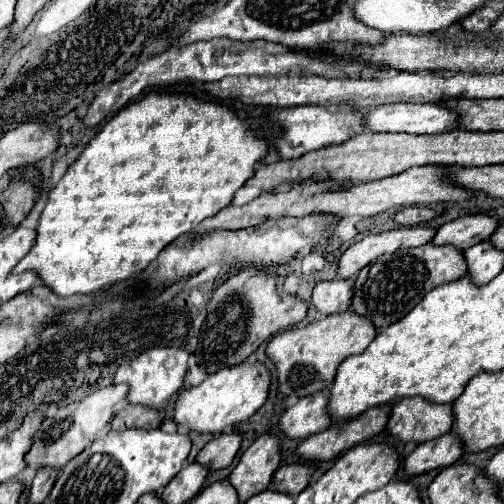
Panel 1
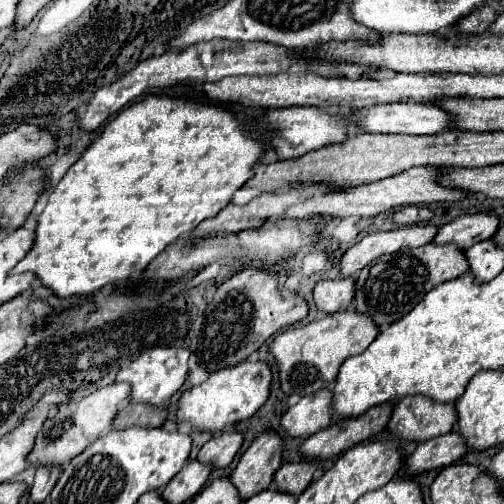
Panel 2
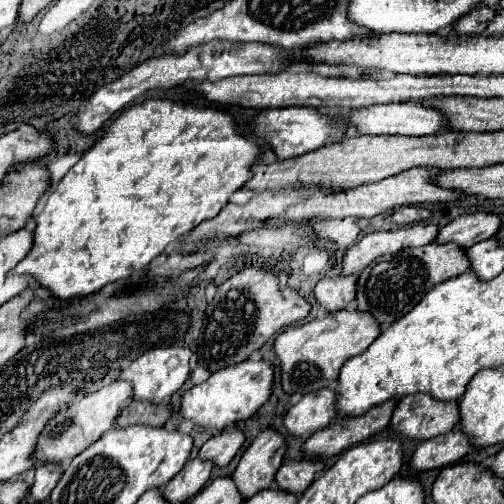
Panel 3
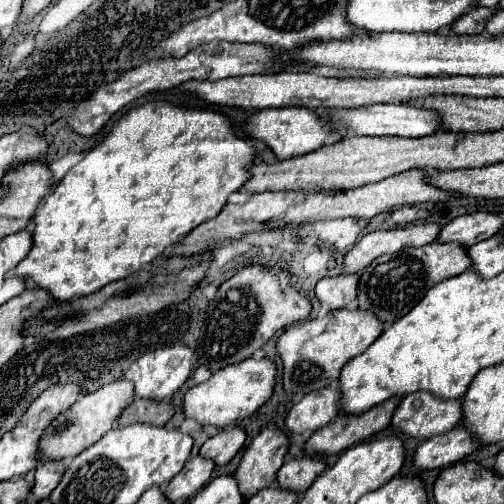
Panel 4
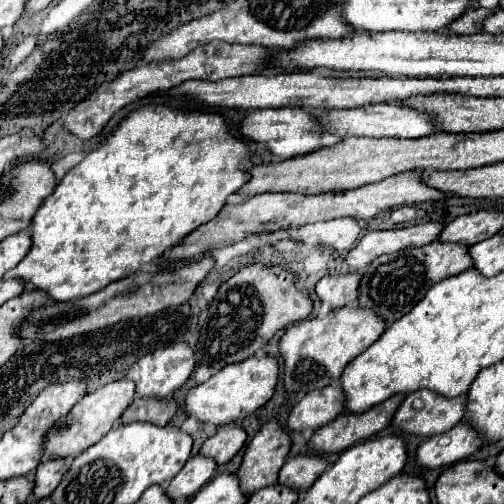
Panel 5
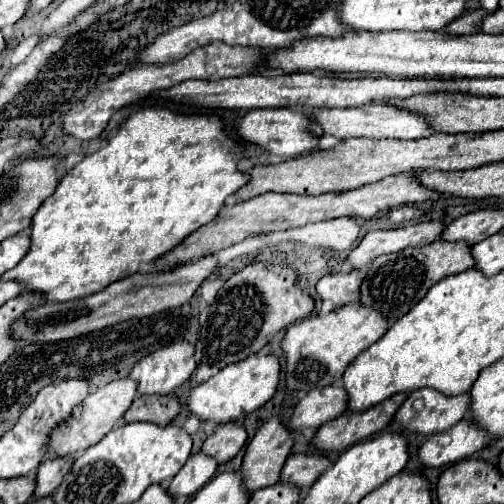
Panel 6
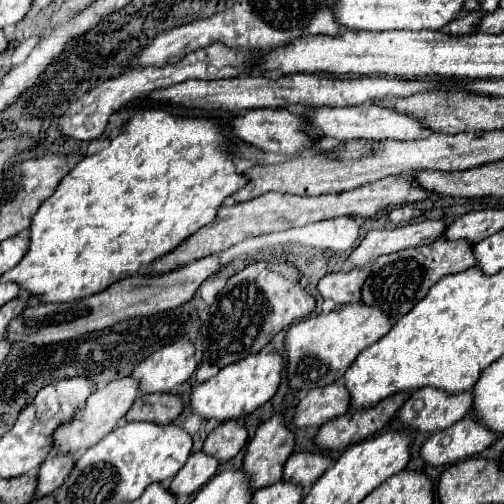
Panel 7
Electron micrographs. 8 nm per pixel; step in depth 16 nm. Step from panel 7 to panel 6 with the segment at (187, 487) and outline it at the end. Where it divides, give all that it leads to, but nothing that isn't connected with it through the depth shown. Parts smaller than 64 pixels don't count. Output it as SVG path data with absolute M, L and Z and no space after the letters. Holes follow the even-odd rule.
M194 454L188 458L188 462L184 464L184 468L178 472L176 478L172 478L172 482L168 484L168 494L172 498L180 498L180 496L192 496L196 494L216 472L216 460L208 458L204 454Z

